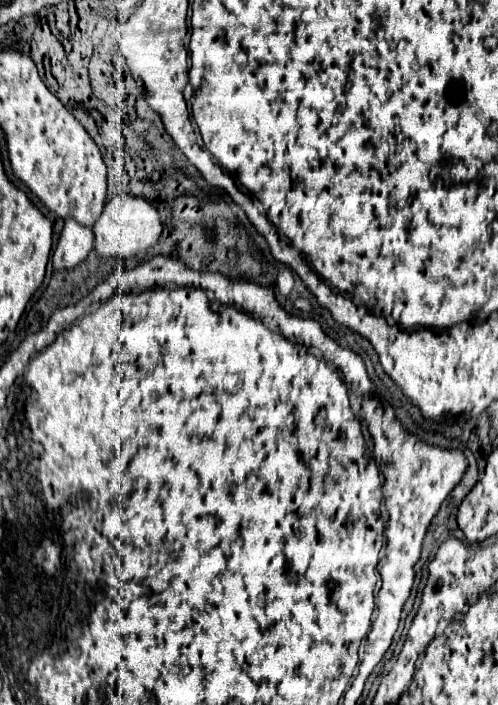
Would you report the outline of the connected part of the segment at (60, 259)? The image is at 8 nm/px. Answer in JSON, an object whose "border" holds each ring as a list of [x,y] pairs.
{"border":[[[66,220],[66,226],[60,234],[58,246],[52,256],[54,270],[66,272],[66,270],[78,268],[80,264],[84,264],[84,260],[88,258],[88,254],[92,250],[94,250],[92,228],[86,228],[86,226],[78,224],[76,220]]]}

